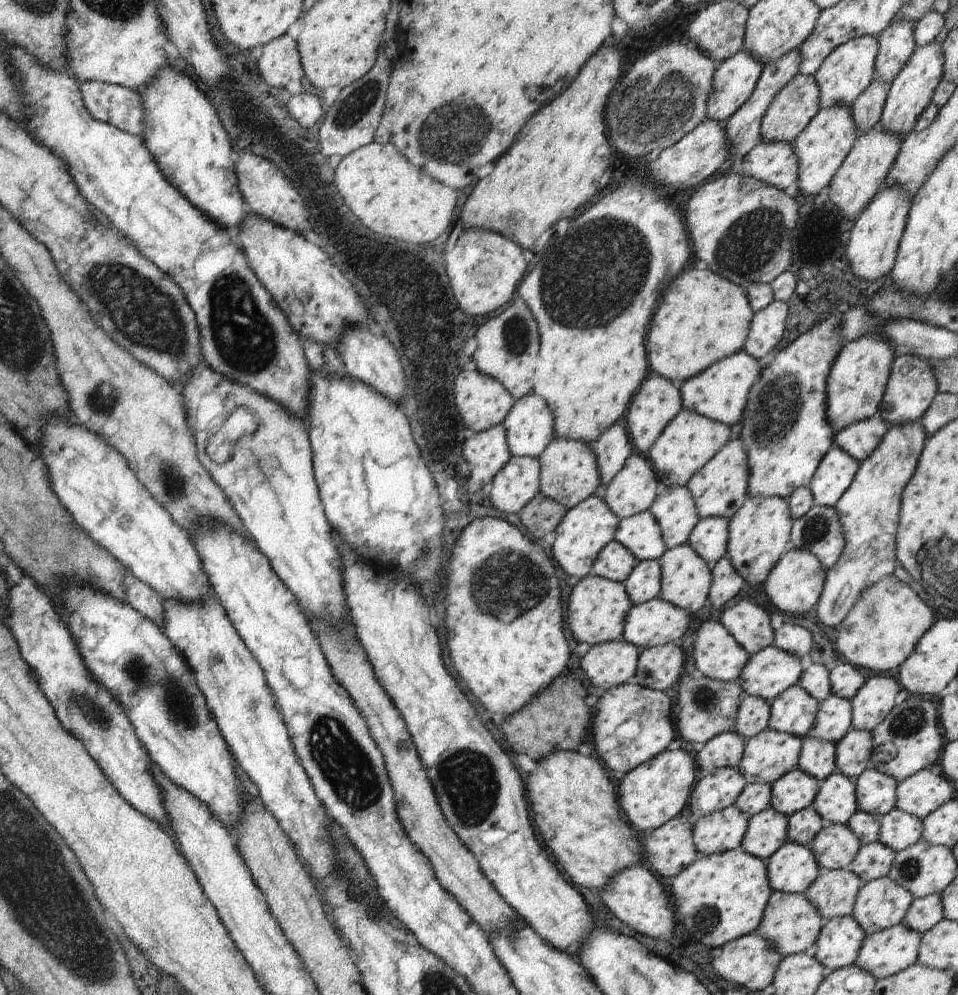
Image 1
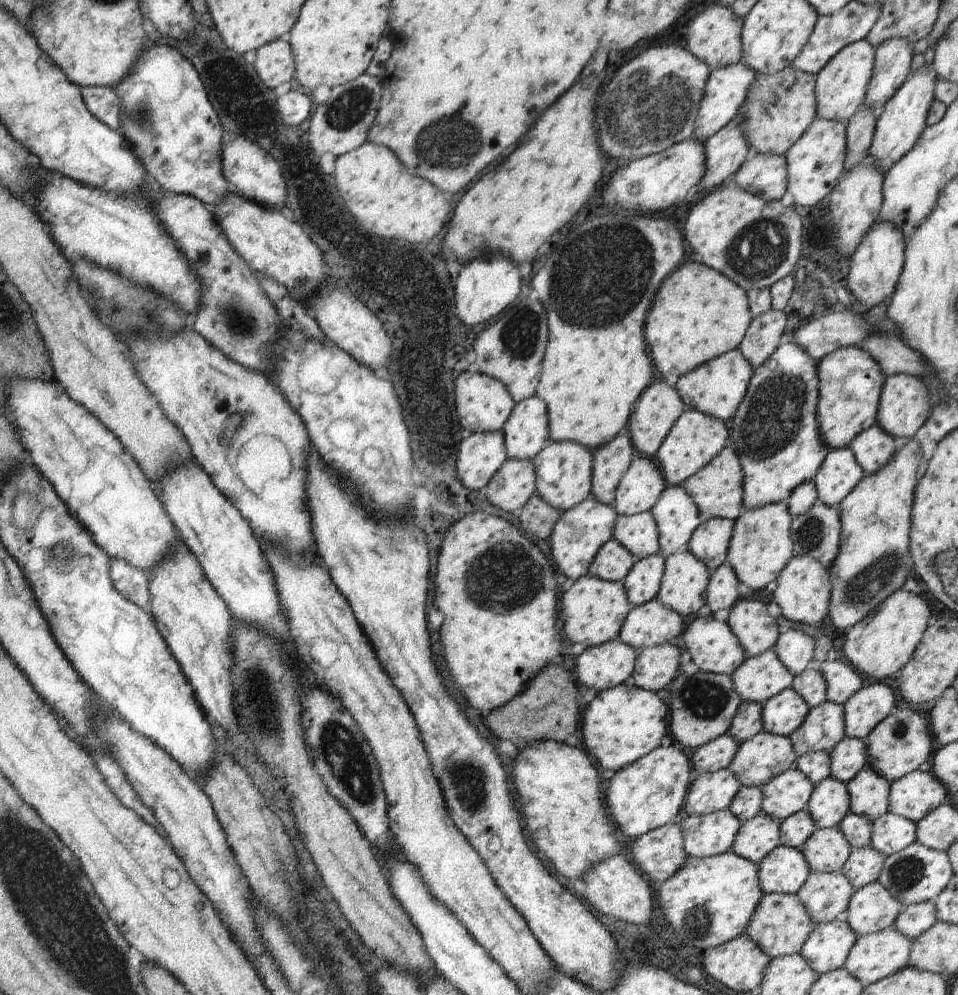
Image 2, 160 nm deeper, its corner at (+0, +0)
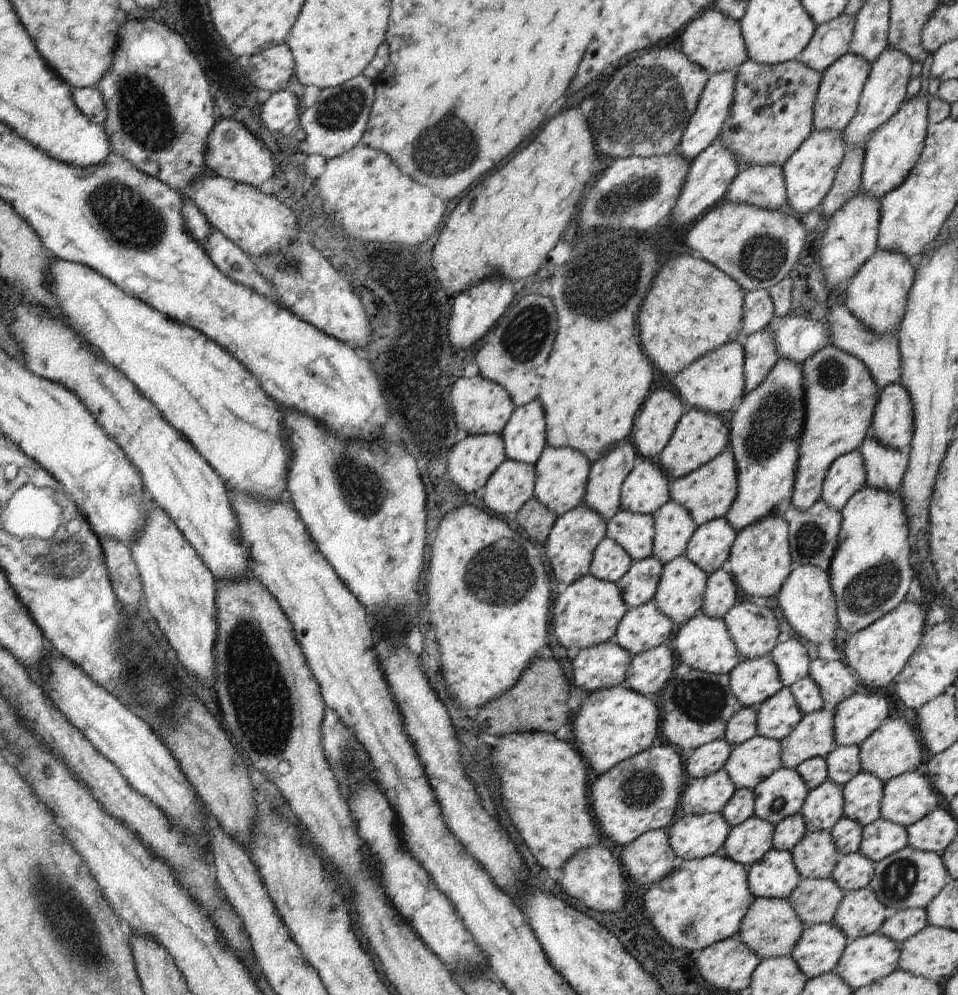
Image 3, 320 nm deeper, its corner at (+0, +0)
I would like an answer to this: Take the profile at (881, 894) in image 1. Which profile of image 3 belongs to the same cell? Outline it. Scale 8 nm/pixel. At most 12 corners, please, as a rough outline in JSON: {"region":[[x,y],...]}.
{"region":[[868,888],[847,891],[832,922],[850,939],[897,913]]}

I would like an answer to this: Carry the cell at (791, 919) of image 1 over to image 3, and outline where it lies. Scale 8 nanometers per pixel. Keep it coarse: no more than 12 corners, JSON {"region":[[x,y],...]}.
{"region":[[755,898],[732,937],[790,957],[806,925],[788,899]]}

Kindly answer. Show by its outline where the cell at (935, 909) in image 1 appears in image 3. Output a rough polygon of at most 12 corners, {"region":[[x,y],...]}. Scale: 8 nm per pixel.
{"region":[[902,909],[879,933],[899,944],[928,925],[926,909]]}

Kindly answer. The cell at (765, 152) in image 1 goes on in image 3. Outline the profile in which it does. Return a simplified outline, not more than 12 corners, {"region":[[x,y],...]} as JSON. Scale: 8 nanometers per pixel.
{"region":[[745,166],[724,200],[776,211],[787,202],[779,166]]}

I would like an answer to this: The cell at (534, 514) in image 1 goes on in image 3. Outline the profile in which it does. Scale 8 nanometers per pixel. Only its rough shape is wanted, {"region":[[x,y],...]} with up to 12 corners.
{"region":[[534,496],[516,522],[530,538],[544,542],[557,514]]}

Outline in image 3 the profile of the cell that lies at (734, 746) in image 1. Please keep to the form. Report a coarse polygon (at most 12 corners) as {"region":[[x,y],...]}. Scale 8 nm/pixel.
{"region":[[723,738],[686,757],[695,779],[724,768],[732,749]]}

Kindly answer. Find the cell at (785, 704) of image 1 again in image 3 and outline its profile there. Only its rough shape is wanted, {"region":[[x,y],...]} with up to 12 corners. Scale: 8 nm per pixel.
{"region":[[790,687],[757,706],[757,734],[779,741],[804,715]]}

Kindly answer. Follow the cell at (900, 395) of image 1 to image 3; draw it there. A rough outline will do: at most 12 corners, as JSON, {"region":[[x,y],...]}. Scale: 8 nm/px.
{"region":[[900,382],[880,390],[868,434],[911,444],[913,406]]}

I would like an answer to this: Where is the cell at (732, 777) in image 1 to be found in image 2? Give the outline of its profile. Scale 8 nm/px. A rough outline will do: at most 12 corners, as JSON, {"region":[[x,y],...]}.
{"region":[[729,768],[700,772],[684,810],[709,815],[728,809],[741,786]]}

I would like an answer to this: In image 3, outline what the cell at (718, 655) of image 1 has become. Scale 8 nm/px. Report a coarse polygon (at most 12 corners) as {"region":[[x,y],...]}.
{"region":[[694,616],[672,636],[678,662],[729,674],[744,658],[724,619]]}

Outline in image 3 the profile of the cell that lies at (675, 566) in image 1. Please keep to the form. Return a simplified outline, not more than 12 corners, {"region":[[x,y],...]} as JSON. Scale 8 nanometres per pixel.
{"region":[[685,554],[663,565],[654,604],[676,624],[703,607],[708,575]]}

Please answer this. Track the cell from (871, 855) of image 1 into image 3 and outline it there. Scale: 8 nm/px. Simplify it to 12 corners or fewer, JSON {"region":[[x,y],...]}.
{"region":[[840,855],[830,878],[847,891],[866,889],[875,862]]}

